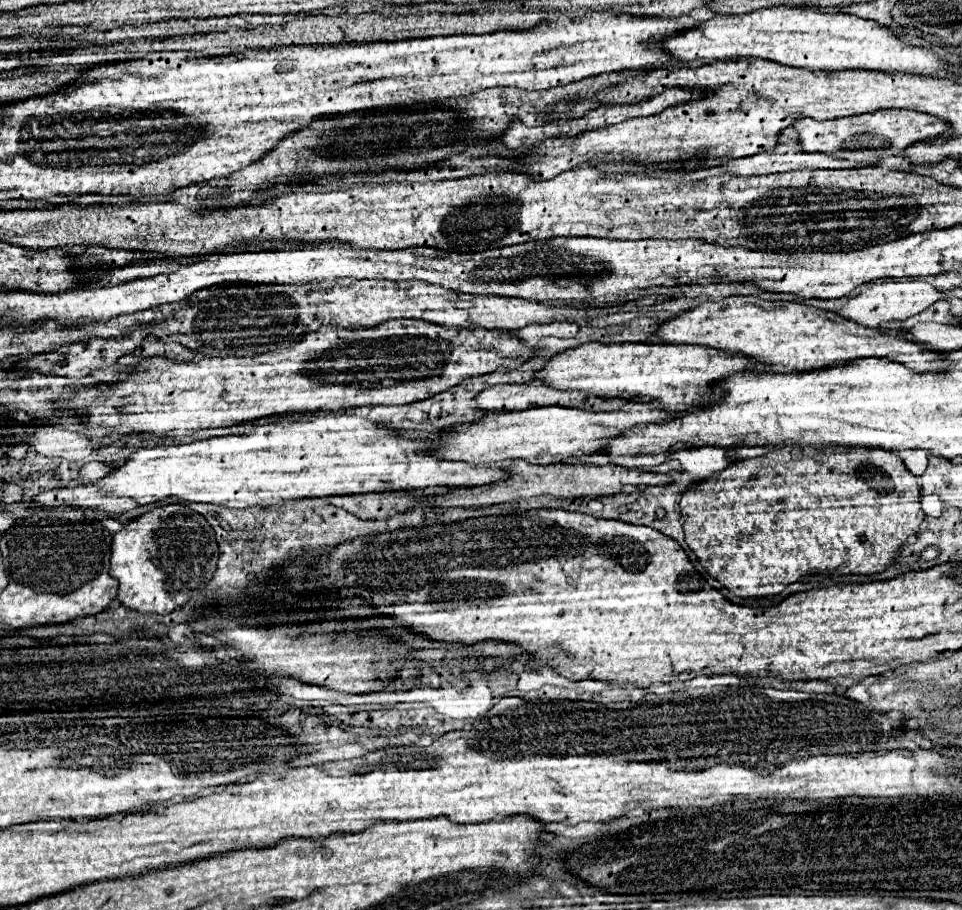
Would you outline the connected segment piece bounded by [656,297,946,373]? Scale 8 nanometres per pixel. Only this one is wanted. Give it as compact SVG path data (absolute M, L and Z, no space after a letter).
M732 297L728 303L706 301L700 307L690 309L660 325L656 335L674 345L706 345L722 351L740 351L744 355L756 355L756 359L772 359L772 363L796 371L826 369L864 357L884 357L906 365L914 373L946 371L944 357L936 351L926 349L920 343L908 341L898 335L888 337L880 329L858 325L832 311L828 317L826 311L816 307L808 307L802 303L764 301L758 297Z

